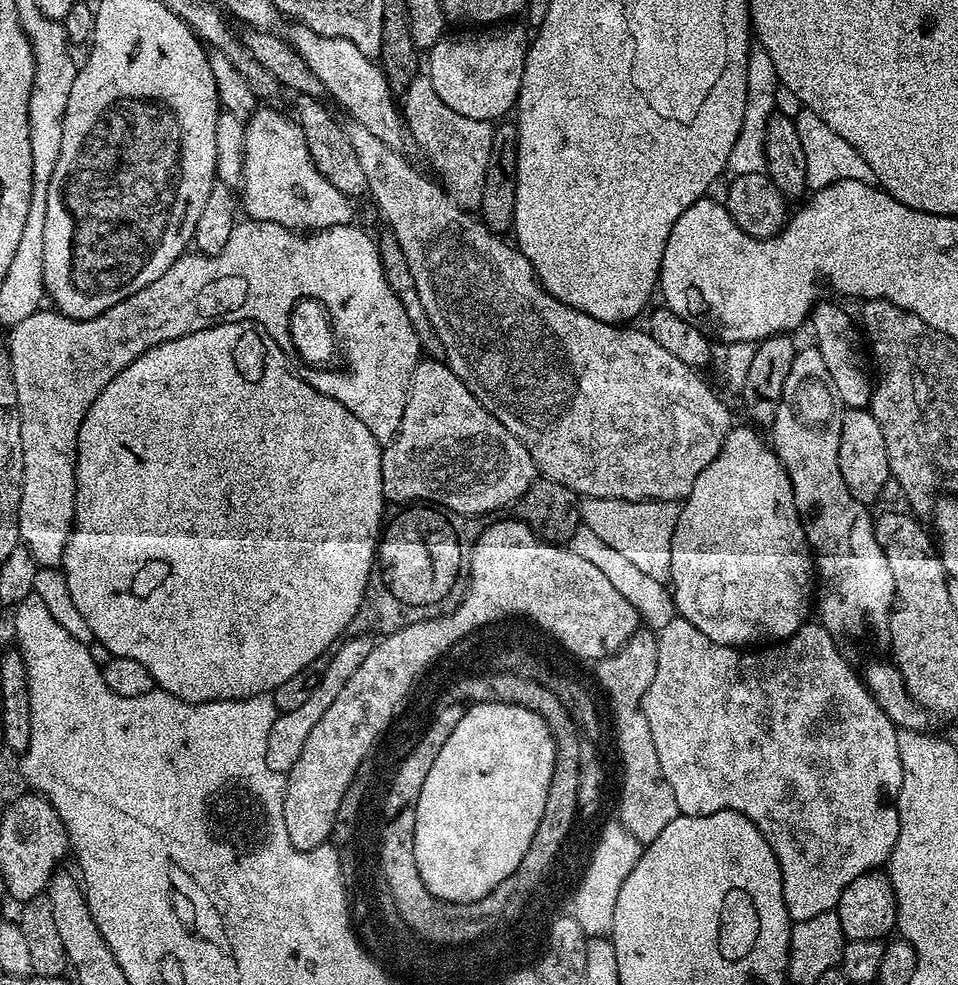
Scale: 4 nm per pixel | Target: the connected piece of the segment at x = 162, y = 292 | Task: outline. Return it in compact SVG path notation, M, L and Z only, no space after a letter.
M244 218L237 223L236 228L230 234L230 242L222 246L222 250L213 256L203 254L185 254L180 256L162 278L154 278L150 286L142 286L130 298L110 306L102 314L94 318L85 320L72 320L69 316L62 315L55 310L41 310L30 314L22 322L13 325L6 337L8 353L10 354L10 366L14 374L14 386L18 390L18 404L22 414L22 502L18 506L18 526L20 527L20 544L27 548L28 553L36 560L41 568L59 569L64 562L64 551L66 542L72 533L72 523L76 517L76 447L78 446L78 426L82 426L82 418L86 418L86 410L94 406L94 398L110 386L110 382L134 358L138 358L146 350L158 346L162 342L170 342L174 338L182 338L186 334L194 334L194 330L206 330L215 324L225 324L226 322L242 322L243 320L253 320L255 324L260 324L278 342L278 346L288 356L289 364L299 365L300 351L304 348L304 369L302 375L311 388L342 402L348 410L354 413L361 422L374 434L374 438L381 442L387 442L396 437L396 432L402 422L402 414L406 410L406 400L408 398L408 387L410 378L414 374L417 364L422 359L422 345L416 337L414 326L402 306L402 302L396 297L396 292L390 286L390 282L384 273L384 267L380 261L380 250L375 239L372 240L363 232L356 228L355 223L339 224L333 228L322 228L313 231L311 234L301 234L299 231L283 228L274 222L262 222Z

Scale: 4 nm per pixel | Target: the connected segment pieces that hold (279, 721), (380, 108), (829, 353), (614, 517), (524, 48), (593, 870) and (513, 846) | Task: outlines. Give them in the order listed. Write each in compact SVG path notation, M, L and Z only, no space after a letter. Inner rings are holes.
M368 634L357 635L349 635L327 657L324 672L318 676L316 687L306 702L295 710L281 712L277 715L274 726L270 726L270 738L266 746L266 766L270 766L270 770L287 774L292 769L294 762L298 762L298 758L302 754L302 746L306 746L306 738L310 738L310 730L314 730L318 718L322 718L322 714L326 714L326 710L334 702L334 698L338 698L342 686L346 686L346 682L350 682L350 677L356 673L358 666L362 666L362 662L366 662L366 654L370 654L374 643L373 637Z
M303 22L291 26L293 28L286 33L287 41L305 59L311 72L318 76L327 95L333 96L352 115L349 117L355 123L366 126L366 130L371 130L382 142L386 142L386 146L404 152L407 144L410 144L408 125L379 63L373 57L362 54L362 50L358 50L358 46L346 38L323 36Z
M821 302L812 309L810 325L812 324L812 332L816 335L814 346L822 354L822 359L826 362L826 370L830 370L830 379L834 381L838 398L843 402L845 409L867 409L872 403L874 380L873 377L868 377L869 361L866 359L866 348L862 343L861 333L857 325L856 328L852 325L846 309L828 303L832 302Z
M589 500L580 505L583 527L594 530L602 542L618 554L626 554L642 574L667 581L670 576L672 539L678 526L681 505L674 500Z
M508 22L487 30L468 30L464 40L441 38L427 53L426 75L450 110L466 118L496 122L515 109L530 43L530 32L516 23Z
M613 822L601 830L570 908L571 915L575 916L578 926L582 926L585 936L604 938L611 933L614 926L614 906L618 903L618 890L622 890L622 882L626 882L630 870L634 870L641 851L640 840L634 838L634 834L630 834L630 830L626 830L623 824Z
M474 704L471 705L454 726L454 734L446 738L446 746L438 750L438 758L434 758L434 766L430 766L430 774L426 774L426 783L422 785L422 794L418 794L415 802L416 821L414 822L414 840L420 842L420 846L432 846L432 848L414 848L414 858L418 858L418 874L430 894L450 903L472 903L484 896L491 894L503 879L510 878L518 870L524 855L530 848L530 842L534 838L534 830L538 830L538 822L542 818L542 810L546 806L546 794L550 790L550 778L554 774L554 762L556 761L556 739L552 737L550 726L534 710L526 710L526 706L514 706L513 704ZM456 834L466 834L466 842L474 840L474 848L434 848L442 846L442 840L456 840Z

